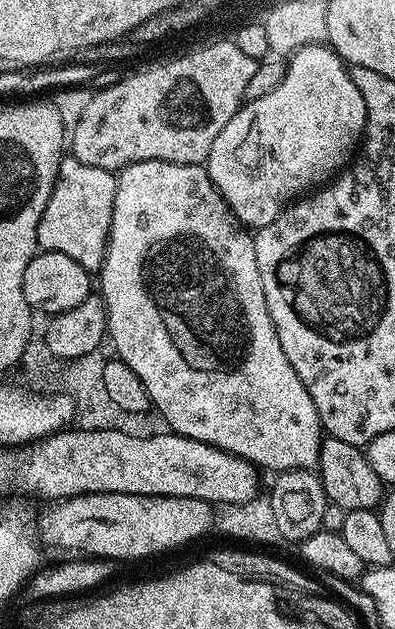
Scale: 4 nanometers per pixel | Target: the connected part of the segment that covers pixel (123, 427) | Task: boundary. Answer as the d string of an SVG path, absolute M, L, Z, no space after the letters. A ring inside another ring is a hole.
M36 311L31 320L31 339L28 340L19 363L20 383L36 394L66 394L73 400L74 416L72 423L81 431L117 431L130 437L147 439L172 433L167 418L160 412L148 409L141 412L129 412L111 404L105 391L103 371L108 361L104 349L88 353L73 359L57 358L46 344L46 334L50 328L51 316Z

